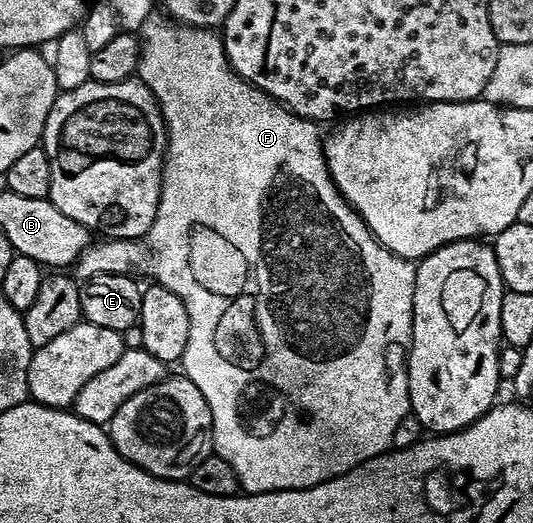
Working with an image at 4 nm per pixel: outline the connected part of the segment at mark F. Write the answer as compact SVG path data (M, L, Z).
M150 17L139 28L141 59L136 74L157 98L161 116L165 118L167 138L165 161L161 164L161 196L147 236L147 251L157 278L154 280L181 298L189 322L187 341L179 360L180 370L193 382L195 389L203 393L203 401L207 401L207 409L211 409L213 451L227 461L244 494L298 491L326 483L390 450L399 421L411 413L407 369L417 263L387 250L341 196L325 164L323 131L318 124L294 115L288 107L282 107L276 99L239 78L225 58L220 34L203 27L186 27L168 17L160 18Z

